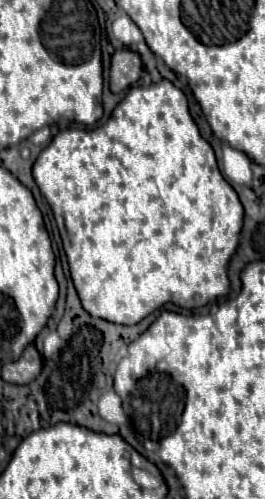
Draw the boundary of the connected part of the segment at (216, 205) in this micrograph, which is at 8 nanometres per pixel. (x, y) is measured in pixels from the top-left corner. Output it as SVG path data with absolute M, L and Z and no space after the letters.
M162 79L160 83L154 83L150 87L132 87L128 91L128 95L114 109L114 117L104 127L98 127L94 131L76 131L74 129L74 131L58 133L52 139L52 143L48 147L44 147L42 153L38 155L38 159L34 163L34 179L54 211L54 217L56 217L56 223L60 229L60 237L64 243L64 251L68 257L74 287L80 295L84 309L88 309L88 313L92 313L92 317L100 317L100 319L120 323L120 325L136 325L146 315L150 315L152 311L156 311L158 307L162 307L166 303L176 303L184 309L194 309L194 307L202 307L202 305L210 303L212 299L216 299L220 295L230 293L228 263L230 263L232 255L236 253L236 247L240 241L244 207L242 207L236 191L232 189L232 185L222 177L218 163L216 163L214 149L200 135L200 129L190 115L186 95L178 87L174 87L168 79Z

